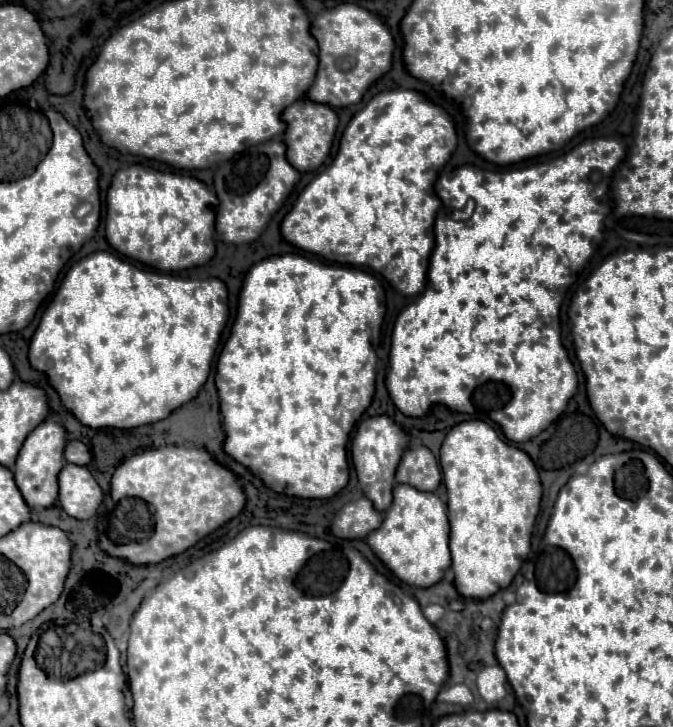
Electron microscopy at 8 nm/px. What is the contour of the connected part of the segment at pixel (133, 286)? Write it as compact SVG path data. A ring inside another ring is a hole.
M99 251L99 253L93 253L85 259L81 259L63 277L53 301L47 305L47 309L41 315L41 323L35 331L35 335L31 337L29 363L33 369L45 373L49 385L61 397L61 405L71 415L75 415L83 425L87 425L91 429L133 429L133 427L141 427L141 425L155 423L155 421L169 417L171 411L175 411L177 407L181 407L183 403L191 401L197 395L199 387L207 381L211 361L213 361L213 355L215 355L215 349L219 343L219 333L225 327L225 321L227 321L227 289L219 279L205 279L205 281L177 279L171 275L137 269L135 265L131 265L125 259L119 259L111 253Z

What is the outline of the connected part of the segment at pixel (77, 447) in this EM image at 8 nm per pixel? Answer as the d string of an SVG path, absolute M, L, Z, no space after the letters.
M69 441L65 445L63 457L67 463L75 463L75 465L89 465L91 463L91 451L81 441Z

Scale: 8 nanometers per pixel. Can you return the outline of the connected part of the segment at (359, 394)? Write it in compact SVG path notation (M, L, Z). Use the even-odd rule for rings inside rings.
M301 255L257 263L245 277L231 335L217 361L215 385L223 417L223 451L275 493L329 499L349 481L349 433L375 391L375 331L383 321L383 287L367 271L325 265Z

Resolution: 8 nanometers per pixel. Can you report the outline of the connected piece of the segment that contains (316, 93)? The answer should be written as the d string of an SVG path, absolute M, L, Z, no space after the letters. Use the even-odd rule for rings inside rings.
M345 3L321 13L311 23L311 35L321 47L317 77L307 91L307 97L315 103L331 105L335 109L359 103L367 87L391 69L393 37L389 27L381 17L357 5Z

